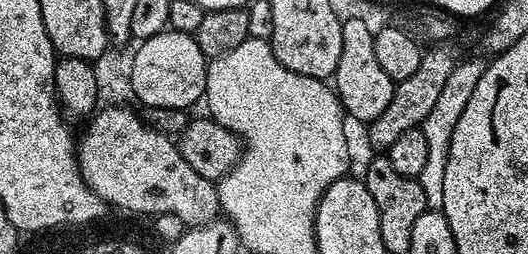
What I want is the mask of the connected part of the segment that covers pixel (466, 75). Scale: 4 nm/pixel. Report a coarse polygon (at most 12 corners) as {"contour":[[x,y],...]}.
{"contour":[[486,59],[458,61],[427,120],[427,207],[443,204],[451,136]]}

